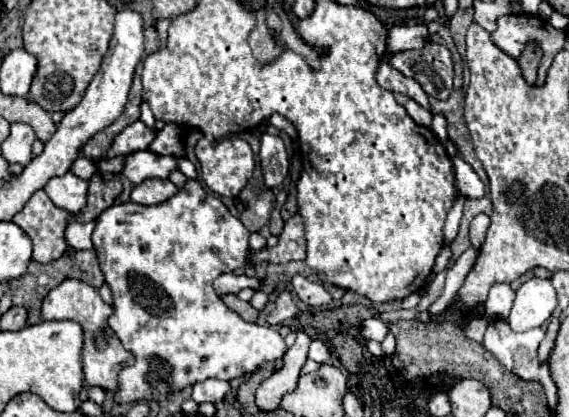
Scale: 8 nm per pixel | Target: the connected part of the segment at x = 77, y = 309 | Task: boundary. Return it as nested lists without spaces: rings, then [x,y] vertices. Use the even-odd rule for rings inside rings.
[[[66,279],[58,287],[54,287],[42,301],[42,319],[44,321],[72,319],[82,325],[82,329],[84,329],[82,363],[84,363],[86,383],[90,387],[102,387],[106,391],[116,391],[120,369],[132,365],[134,357],[120,345],[120,339],[116,337],[116,333],[112,333],[112,329],[108,329],[110,315],[112,315],[112,307],[102,301],[98,291],[92,285],[88,285],[84,281],[76,281],[76,279]]]

